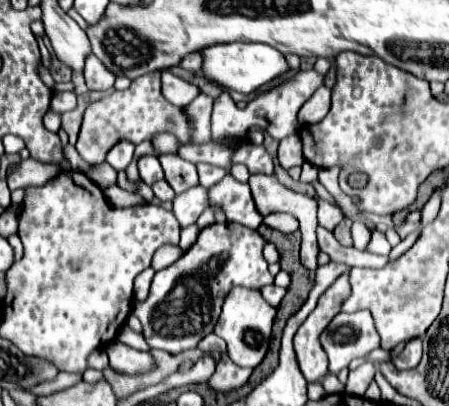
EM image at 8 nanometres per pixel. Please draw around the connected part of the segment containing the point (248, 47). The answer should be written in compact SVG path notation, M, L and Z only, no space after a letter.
M229 42L229 44L213 44L209 48L199 50L203 64L201 70L207 80L225 86L229 90L237 90L243 94L249 94L265 84L269 84L273 78L281 76L283 72L289 70L287 60L281 52L267 44L243 44L243 42Z

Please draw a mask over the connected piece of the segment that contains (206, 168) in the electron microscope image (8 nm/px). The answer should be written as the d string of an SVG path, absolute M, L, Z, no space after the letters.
M197 164L197 172L199 172L199 184L205 188L211 188L227 174L227 170L219 166L211 166L211 164Z

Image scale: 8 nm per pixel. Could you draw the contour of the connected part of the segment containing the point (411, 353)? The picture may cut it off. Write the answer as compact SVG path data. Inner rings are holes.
M415 338L405 344L405 348L397 358L393 358L393 366L397 366L399 370L407 370L407 368L415 368L419 360L421 360L421 340Z

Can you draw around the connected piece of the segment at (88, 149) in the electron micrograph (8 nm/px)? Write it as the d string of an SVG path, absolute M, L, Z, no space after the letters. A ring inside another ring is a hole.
M145 74L139 76L137 80L131 82L131 86L123 92L115 90L109 96L105 96L99 102L93 102L83 116L79 140L75 144L77 152L81 158L89 164L101 164L105 162L105 154L109 152L111 146L115 146L121 138L131 140L133 144L139 144L143 140L151 140L153 134L157 132L173 132L183 144L189 140L189 128L187 128L187 118L181 112L181 108L175 108L169 104L163 94L161 94L161 74Z

